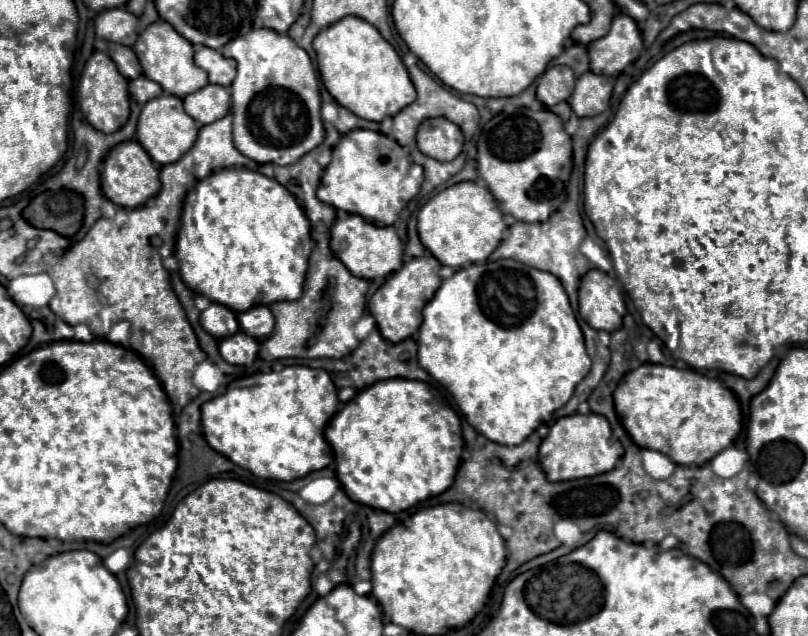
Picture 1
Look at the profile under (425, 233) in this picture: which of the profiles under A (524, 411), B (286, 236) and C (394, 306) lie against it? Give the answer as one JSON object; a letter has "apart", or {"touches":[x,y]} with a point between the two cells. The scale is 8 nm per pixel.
{"A":{"touches":[471,263]},"B":"apart","C":{"touches":[436,258]}}

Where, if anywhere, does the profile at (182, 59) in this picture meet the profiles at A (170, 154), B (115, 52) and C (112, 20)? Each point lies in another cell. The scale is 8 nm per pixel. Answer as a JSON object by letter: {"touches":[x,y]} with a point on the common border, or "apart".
{"A":{"touches":[173,95]},"B":{"touches":[138,59]},"C":{"touches":[136,38]}}

